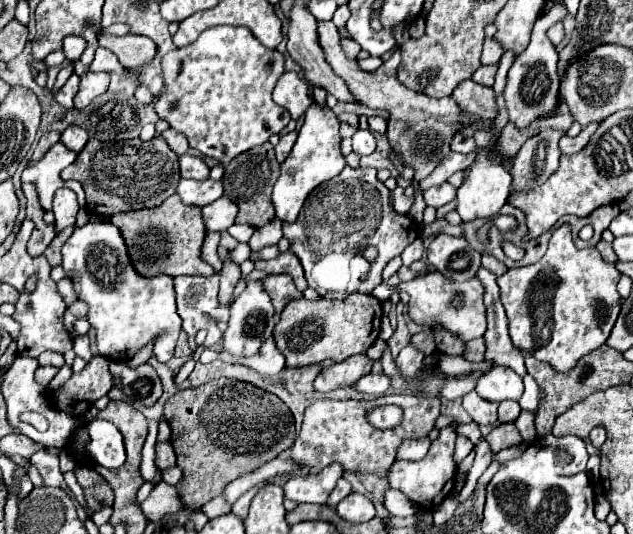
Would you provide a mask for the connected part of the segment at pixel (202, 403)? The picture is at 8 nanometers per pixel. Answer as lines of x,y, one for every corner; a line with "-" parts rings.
214,379
206,385
178,391
168,399
164,417
170,423
170,443
184,479
178,493
186,509
202,507
218,497
240,475
252,473
292,447
296,431
290,409
272,393
236,379

